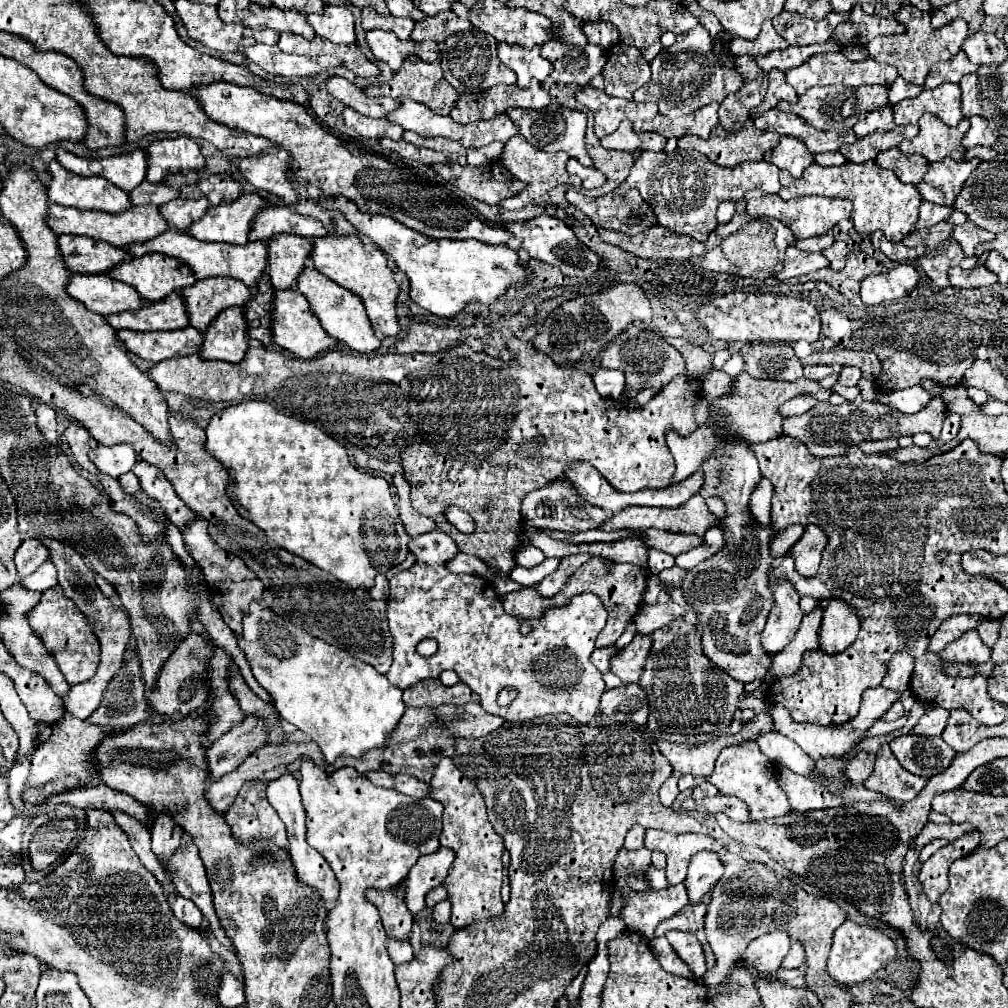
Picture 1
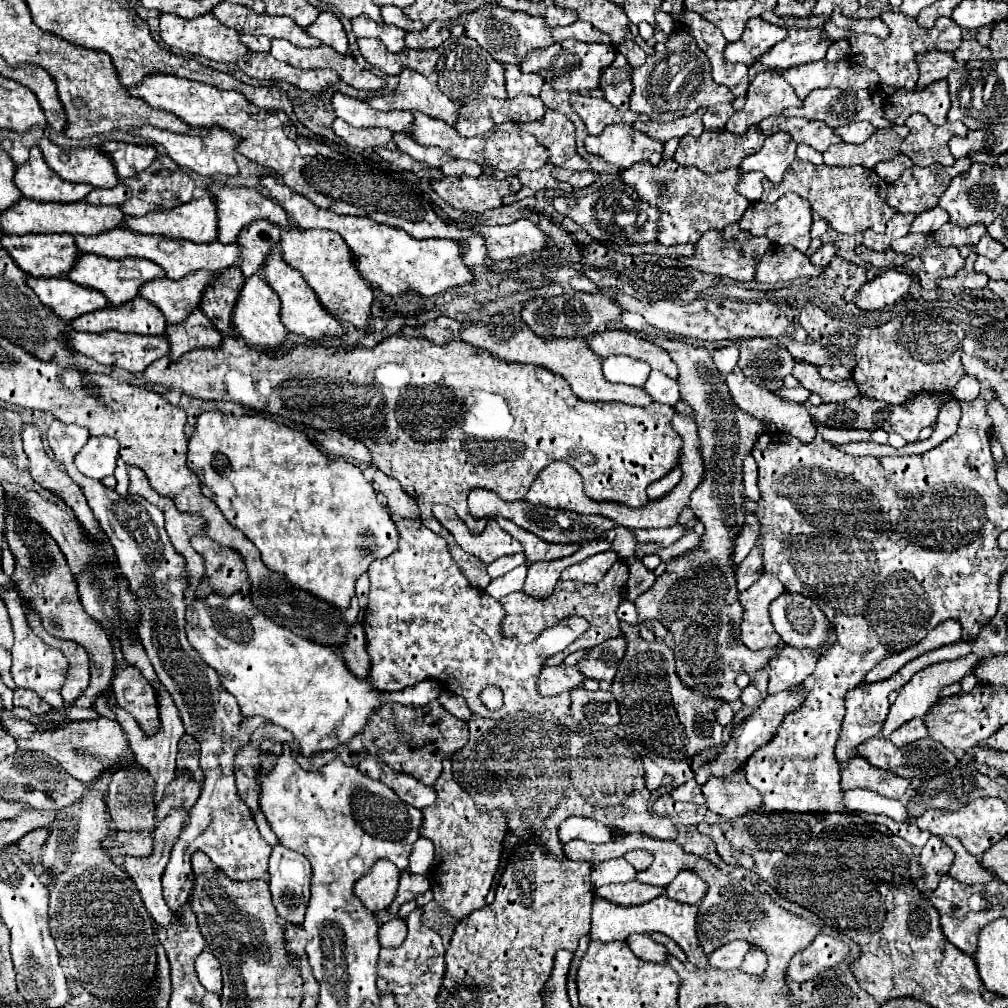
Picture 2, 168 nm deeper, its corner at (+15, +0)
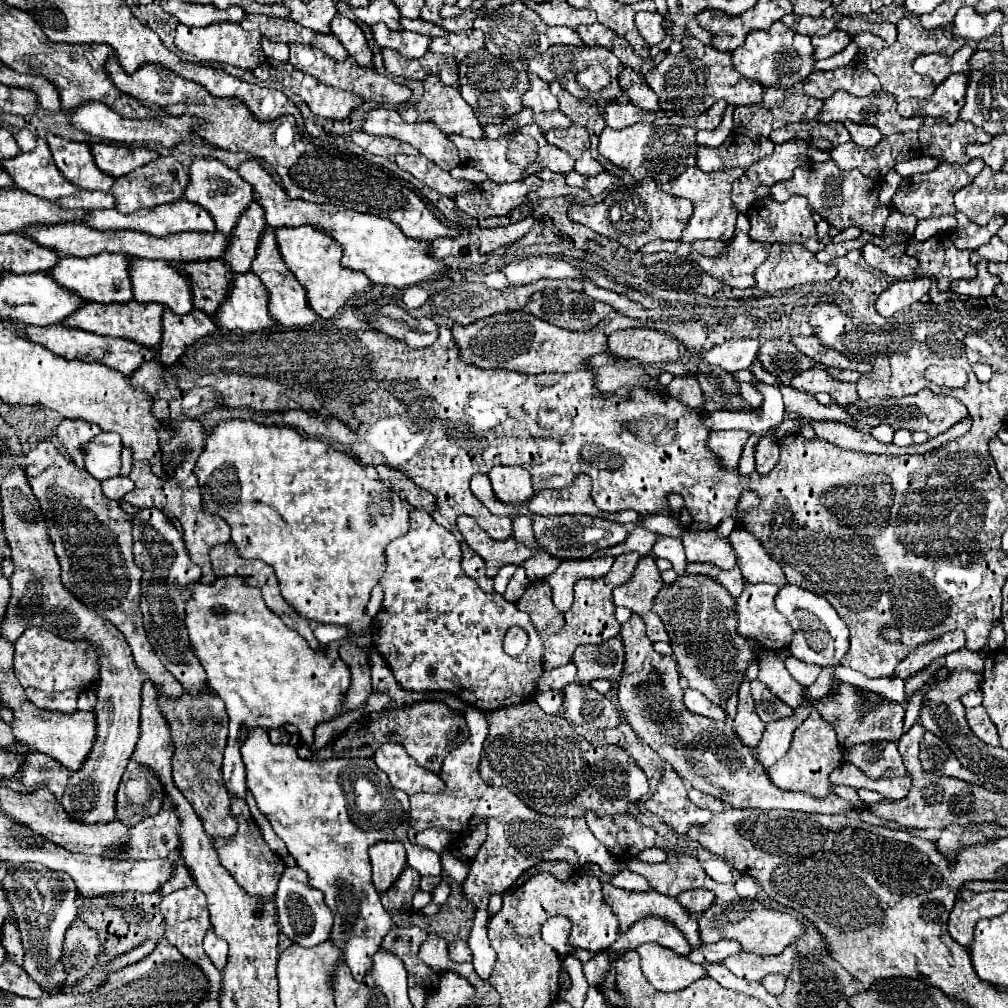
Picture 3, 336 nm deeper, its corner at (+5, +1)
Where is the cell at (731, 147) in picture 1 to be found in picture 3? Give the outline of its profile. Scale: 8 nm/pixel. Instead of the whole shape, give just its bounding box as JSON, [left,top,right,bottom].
[696,134,774,172]

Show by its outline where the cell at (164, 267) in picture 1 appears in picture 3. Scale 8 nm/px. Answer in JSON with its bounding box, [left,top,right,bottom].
[50,254,134,302]

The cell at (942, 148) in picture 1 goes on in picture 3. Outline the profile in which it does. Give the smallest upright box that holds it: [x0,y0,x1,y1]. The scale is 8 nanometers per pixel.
[918,116,992,164]

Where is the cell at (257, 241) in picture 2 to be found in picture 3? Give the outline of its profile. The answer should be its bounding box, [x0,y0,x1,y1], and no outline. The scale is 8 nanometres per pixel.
[226,204,268,274]

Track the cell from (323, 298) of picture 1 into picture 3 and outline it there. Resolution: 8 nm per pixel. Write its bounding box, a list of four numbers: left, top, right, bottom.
[252,226,318,328]

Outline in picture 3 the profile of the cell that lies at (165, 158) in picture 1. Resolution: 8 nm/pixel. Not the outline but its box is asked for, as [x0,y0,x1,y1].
[92,144,158,178]

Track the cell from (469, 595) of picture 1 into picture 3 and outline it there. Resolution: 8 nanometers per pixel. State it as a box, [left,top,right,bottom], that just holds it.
[370,510,544,712]

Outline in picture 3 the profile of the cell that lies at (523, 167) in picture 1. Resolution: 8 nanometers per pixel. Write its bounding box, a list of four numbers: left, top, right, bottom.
[537,170,575,196]

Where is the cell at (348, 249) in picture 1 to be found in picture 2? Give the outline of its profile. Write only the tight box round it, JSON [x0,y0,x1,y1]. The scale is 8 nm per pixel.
[278,229,372,329]

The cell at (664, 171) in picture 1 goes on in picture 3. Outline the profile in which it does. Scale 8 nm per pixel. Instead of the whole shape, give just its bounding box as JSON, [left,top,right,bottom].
[658,168,744,242]

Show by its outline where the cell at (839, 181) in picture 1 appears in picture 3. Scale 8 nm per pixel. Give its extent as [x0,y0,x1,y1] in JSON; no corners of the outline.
[770,160,890,236]

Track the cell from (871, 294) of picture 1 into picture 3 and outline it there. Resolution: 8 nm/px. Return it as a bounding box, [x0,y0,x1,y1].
[876,278,930,316]

